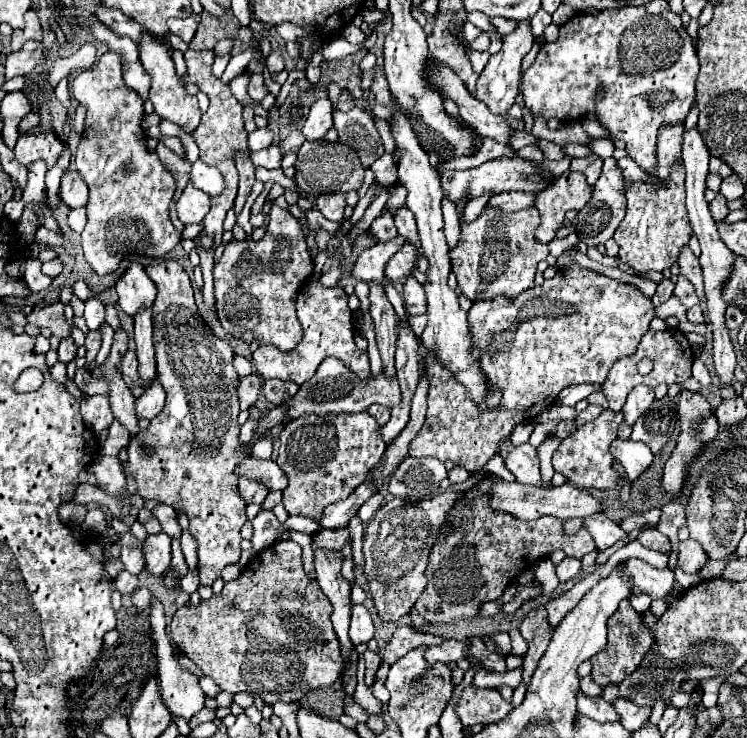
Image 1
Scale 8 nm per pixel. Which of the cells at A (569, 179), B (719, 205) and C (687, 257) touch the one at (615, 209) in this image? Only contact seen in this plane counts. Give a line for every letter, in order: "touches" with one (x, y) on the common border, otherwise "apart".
A: touches (588, 200)
B: apart
C: apart

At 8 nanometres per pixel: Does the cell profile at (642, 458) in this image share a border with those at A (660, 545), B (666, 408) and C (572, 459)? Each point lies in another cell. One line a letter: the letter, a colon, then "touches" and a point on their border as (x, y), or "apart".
A: apart
B: touches (644, 443)
C: touches (608, 448)

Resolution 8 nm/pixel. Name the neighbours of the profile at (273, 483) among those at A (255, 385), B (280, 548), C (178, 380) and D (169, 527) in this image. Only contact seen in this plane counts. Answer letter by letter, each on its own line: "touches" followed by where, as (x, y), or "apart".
A: apart
B: apart
C: touches (238, 464)
D: apart

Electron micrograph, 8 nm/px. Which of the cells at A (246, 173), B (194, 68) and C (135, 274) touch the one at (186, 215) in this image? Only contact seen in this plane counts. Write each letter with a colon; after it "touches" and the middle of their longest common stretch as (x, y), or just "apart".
A: apart
B: touches (207, 211)
C: apart

